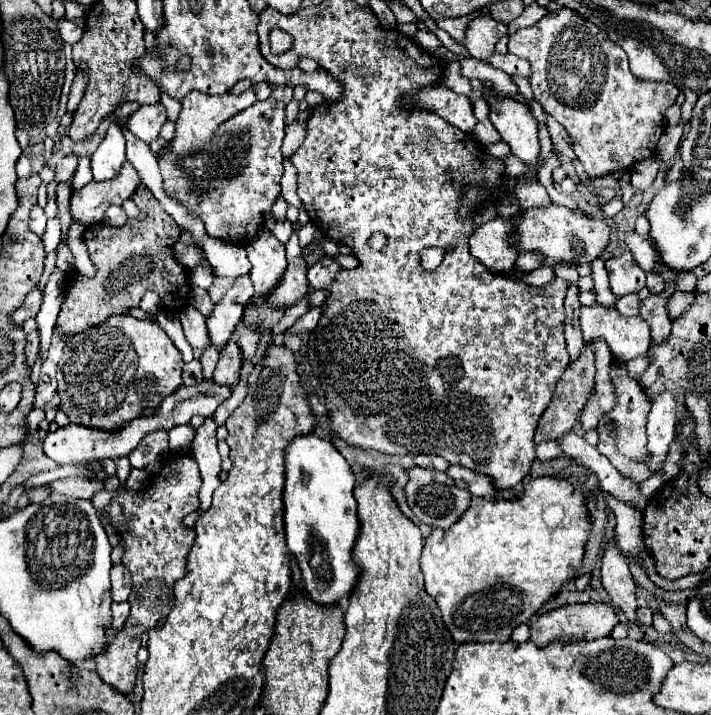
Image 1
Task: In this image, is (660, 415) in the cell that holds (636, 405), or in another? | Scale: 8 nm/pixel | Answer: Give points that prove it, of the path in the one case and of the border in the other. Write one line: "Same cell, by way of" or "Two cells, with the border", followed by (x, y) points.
Two cells, with the border (652, 401), (652, 408), (651, 412), (649, 412), (646, 427), (648, 453), (644, 457), (644, 465), (648, 468), (648, 471), (652, 472), (652, 475)

